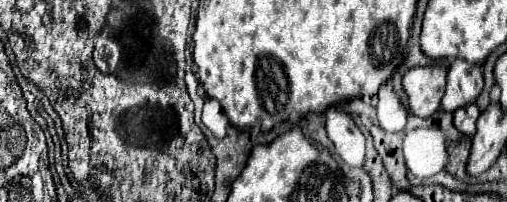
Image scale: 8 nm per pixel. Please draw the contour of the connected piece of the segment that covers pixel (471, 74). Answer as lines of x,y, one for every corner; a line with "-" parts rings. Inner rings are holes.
461,58
453,60
447,72
447,92
441,100
445,112
455,112
467,104
473,104
483,90
483,74
477,64
467,64

